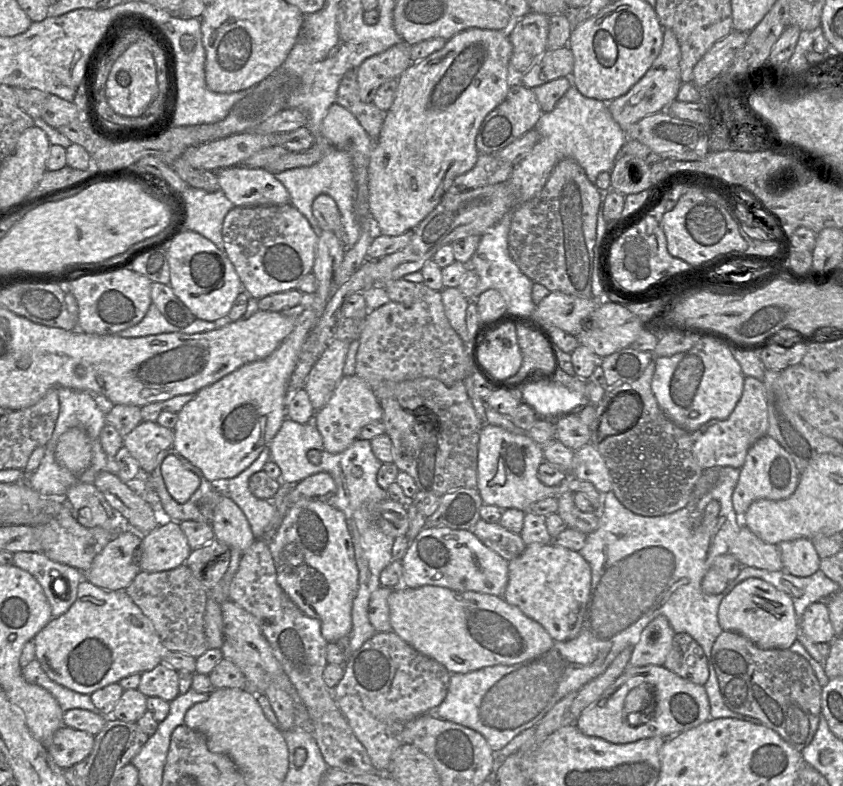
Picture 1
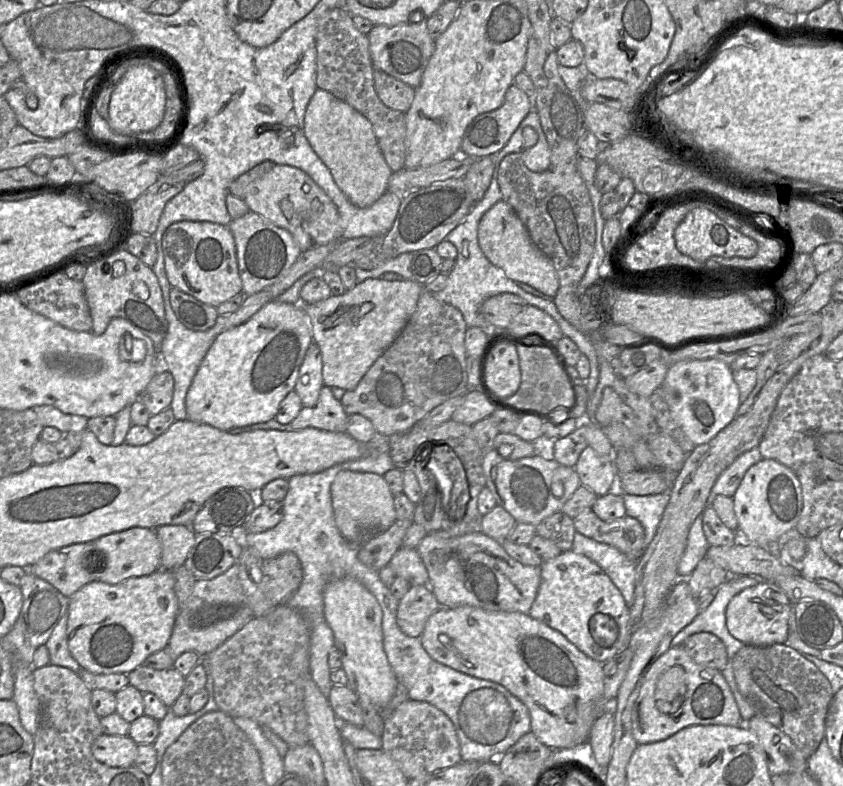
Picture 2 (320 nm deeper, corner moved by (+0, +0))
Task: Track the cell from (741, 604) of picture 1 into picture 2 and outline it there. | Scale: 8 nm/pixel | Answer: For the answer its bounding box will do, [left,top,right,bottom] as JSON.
[726,580,793,646]

